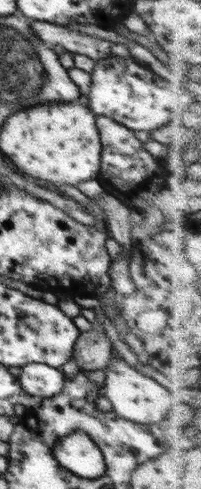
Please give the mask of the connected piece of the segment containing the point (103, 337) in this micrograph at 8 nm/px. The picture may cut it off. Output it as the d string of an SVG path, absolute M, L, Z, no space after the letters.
M95 324L92 330L80 332L73 358L80 369L104 369L112 359L113 347L107 334Z

